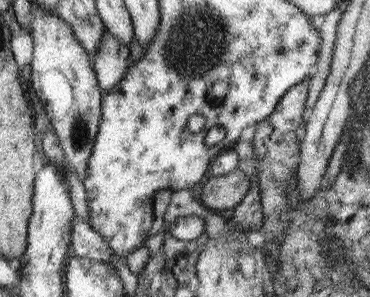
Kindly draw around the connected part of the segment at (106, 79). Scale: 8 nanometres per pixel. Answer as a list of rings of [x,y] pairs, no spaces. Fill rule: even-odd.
[[[104,30],[98,50],[91,55],[93,69],[102,92],[110,93],[126,76],[130,66],[129,58],[129,47]]]

